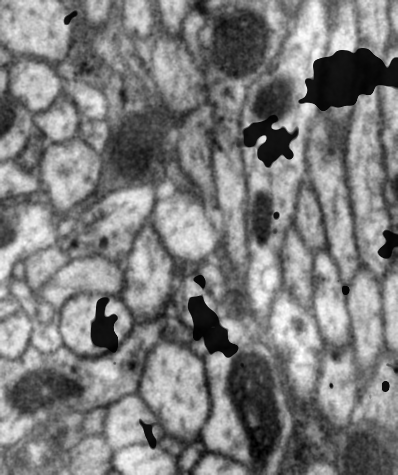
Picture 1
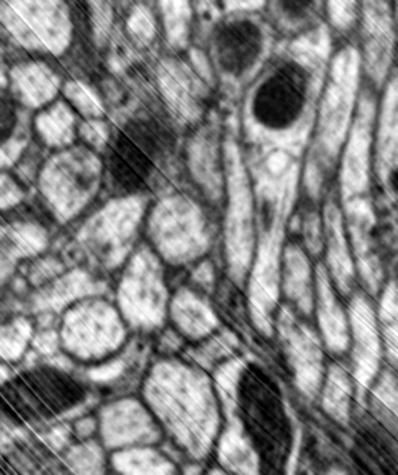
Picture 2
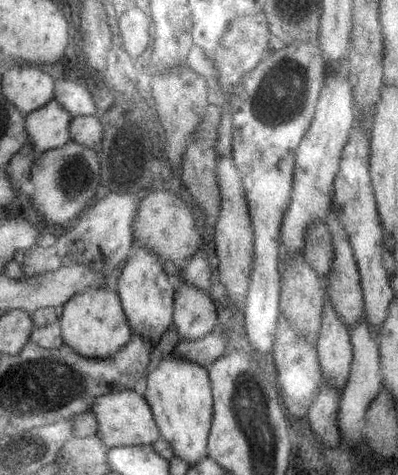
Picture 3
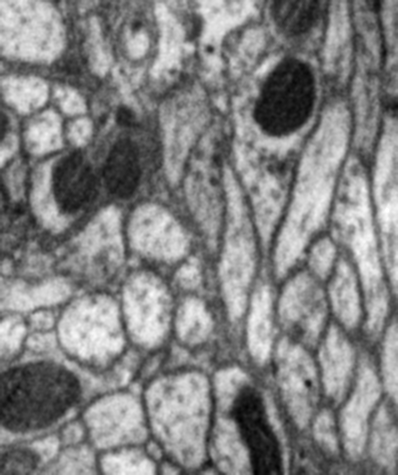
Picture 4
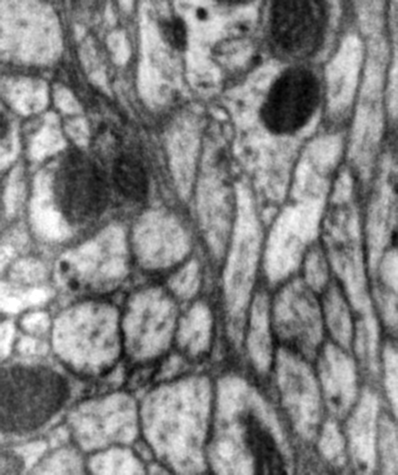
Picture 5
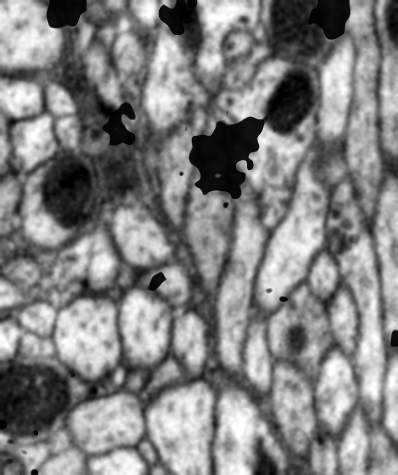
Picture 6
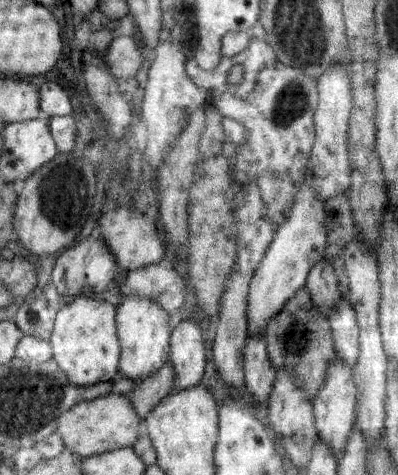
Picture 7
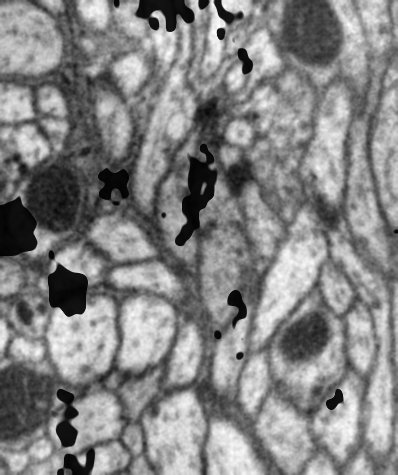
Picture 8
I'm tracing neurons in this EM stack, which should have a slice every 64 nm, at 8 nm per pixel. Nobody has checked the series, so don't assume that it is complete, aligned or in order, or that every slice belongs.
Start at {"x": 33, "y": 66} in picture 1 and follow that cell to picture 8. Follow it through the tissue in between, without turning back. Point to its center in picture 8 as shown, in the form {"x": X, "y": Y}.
{"x": 14, "y": 105}

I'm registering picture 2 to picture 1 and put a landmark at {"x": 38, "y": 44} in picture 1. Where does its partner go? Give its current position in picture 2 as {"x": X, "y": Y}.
{"x": 42, "y": 37}

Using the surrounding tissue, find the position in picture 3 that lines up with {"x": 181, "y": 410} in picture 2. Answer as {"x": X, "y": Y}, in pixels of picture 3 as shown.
{"x": 178, "y": 404}

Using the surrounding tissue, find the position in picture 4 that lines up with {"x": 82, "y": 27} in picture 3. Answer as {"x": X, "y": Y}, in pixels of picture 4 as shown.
{"x": 83, "y": 27}

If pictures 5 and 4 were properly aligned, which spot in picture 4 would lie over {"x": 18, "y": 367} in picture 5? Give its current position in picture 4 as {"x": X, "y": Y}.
{"x": 24, "y": 365}

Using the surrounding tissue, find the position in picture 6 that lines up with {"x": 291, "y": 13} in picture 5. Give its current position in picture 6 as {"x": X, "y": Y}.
{"x": 288, "y": 7}

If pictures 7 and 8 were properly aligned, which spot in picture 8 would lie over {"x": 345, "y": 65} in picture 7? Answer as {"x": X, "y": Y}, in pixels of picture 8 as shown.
{"x": 358, "y": 60}

